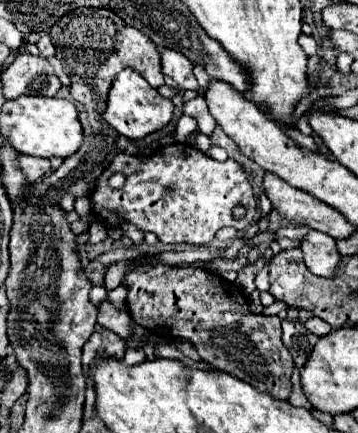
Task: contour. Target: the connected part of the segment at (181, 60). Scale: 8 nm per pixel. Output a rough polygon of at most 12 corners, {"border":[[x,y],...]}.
{"border":[[177,51],[161,53],[163,73],[181,89],[199,91],[193,63]]}

